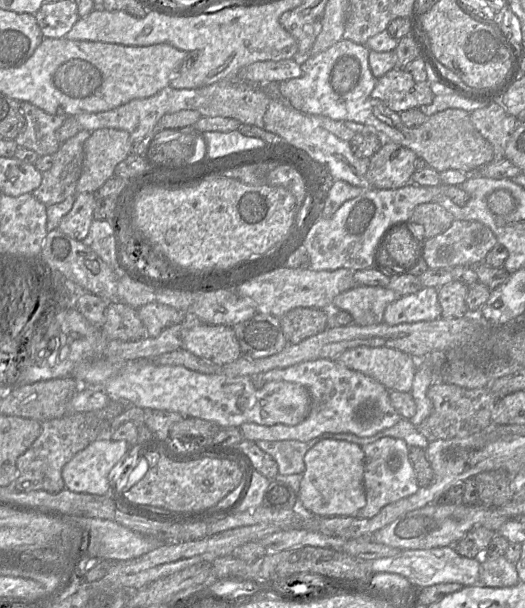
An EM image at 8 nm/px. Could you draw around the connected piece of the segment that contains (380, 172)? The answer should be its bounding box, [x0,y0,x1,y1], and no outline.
[366,141,416,189]

